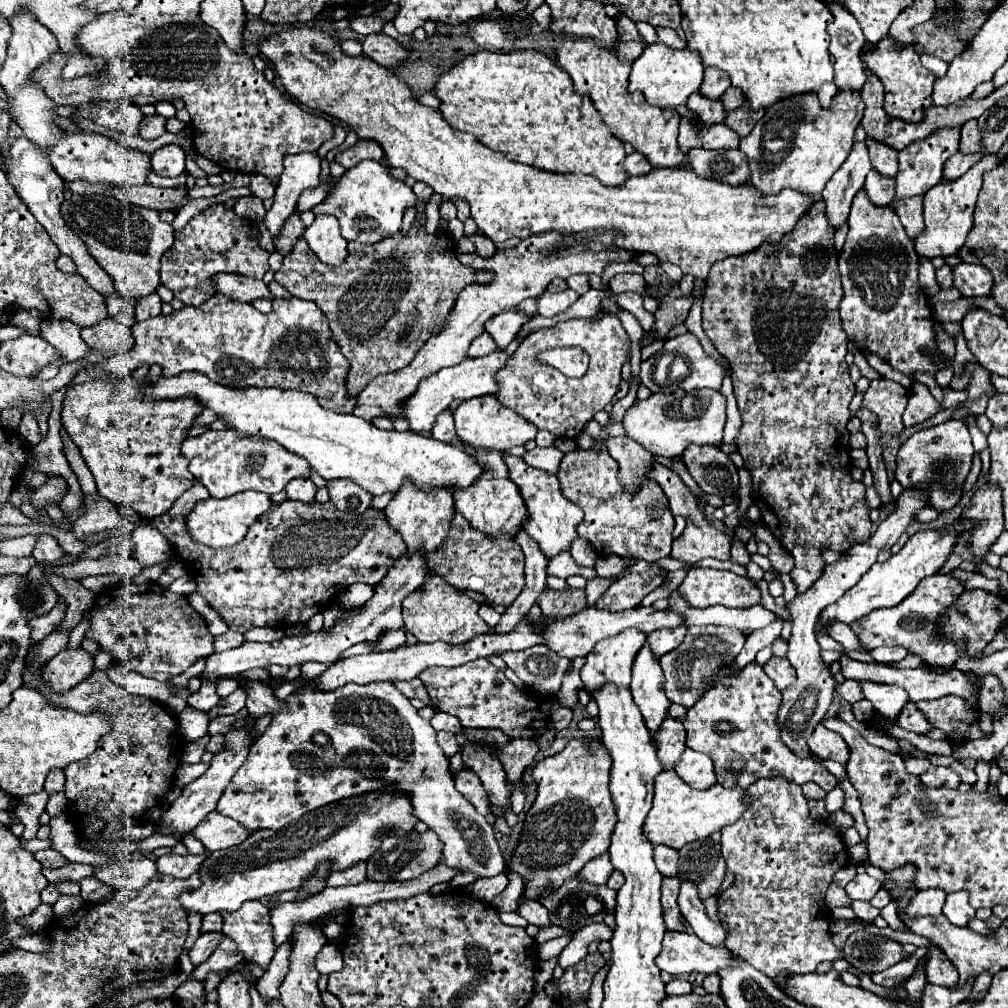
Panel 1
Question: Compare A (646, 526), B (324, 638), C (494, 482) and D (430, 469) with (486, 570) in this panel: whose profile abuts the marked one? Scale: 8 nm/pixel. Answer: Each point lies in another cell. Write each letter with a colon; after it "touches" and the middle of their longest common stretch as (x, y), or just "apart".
A: apart
B: touches (427, 562)
C: touches (480, 530)
D: apart

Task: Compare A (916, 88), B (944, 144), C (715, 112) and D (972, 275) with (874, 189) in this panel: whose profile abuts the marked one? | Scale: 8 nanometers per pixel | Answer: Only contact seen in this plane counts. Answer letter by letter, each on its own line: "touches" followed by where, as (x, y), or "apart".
A: apart
B: touches (894, 187)
C: apart
D: apart

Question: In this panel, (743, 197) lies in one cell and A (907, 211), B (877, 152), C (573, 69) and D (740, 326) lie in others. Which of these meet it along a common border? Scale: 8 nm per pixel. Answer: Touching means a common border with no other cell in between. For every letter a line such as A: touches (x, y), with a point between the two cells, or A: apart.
A: apart
B: apart
C: touches (666, 167)
D: touches (763, 243)

